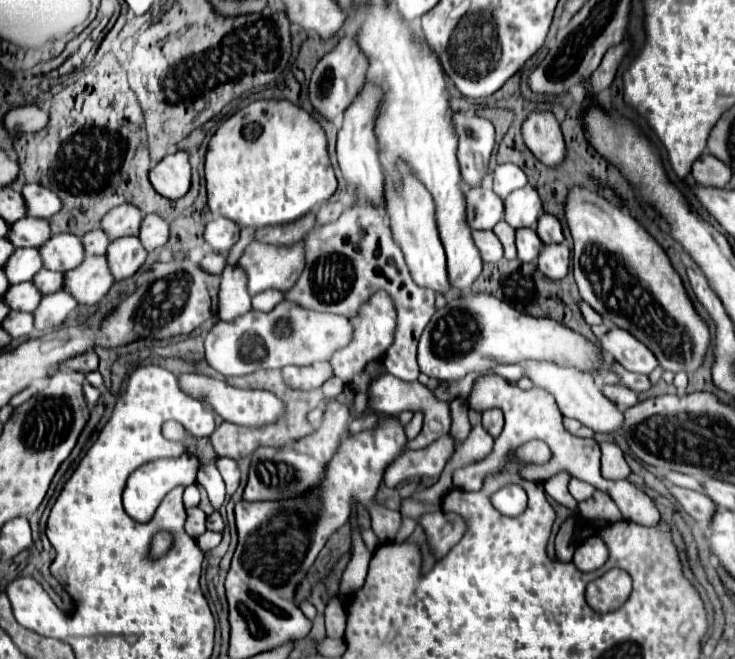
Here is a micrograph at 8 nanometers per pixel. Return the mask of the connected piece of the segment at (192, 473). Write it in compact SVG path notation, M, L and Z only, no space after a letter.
M184 454L181 458L165 458L165 460L155 460L149 464L143 464L129 476L123 491L123 506L125 512L137 520L137 522L149 522L161 500L169 490L175 486L187 487L196 483L199 470L199 461L196 457Z

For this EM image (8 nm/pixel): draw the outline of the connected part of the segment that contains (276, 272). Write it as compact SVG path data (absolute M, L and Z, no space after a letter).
M253 240L241 260L239 266L247 274L247 290L251 296L257 296L265 290L289 290L301 274L303 262L303 242L291 246L269 246Z

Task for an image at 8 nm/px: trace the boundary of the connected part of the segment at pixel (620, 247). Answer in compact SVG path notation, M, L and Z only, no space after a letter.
M573 188L569 192L565 216L575 244L573 274L581 298L597 310L605 322L627 330L643 342L657 356L663 370L675 374L695 372L709 346L709 328L697 316L663 248L635 218L585 188Z

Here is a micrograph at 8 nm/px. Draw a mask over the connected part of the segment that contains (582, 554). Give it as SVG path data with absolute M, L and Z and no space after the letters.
M591 536L587 540L583 540L573 556L573 564L581 570L581 572L593 572L597 568L601 568L607 562L609 550L607 546L601 542L599 536Z

